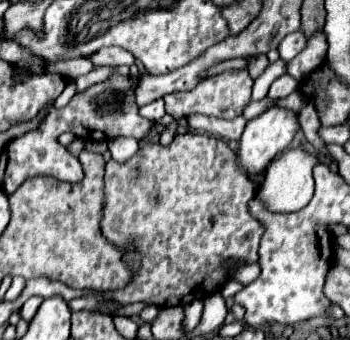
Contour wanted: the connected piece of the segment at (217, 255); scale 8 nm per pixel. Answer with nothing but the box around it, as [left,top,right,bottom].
[69,133,261,311]

